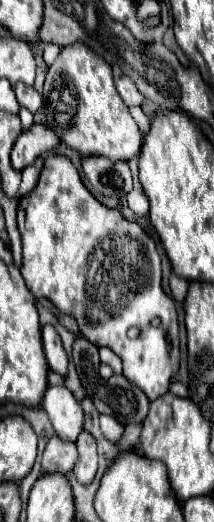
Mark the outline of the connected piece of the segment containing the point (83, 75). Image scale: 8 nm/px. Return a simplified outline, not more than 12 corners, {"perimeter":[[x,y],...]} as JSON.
{"perimeter":[[84,42],[46,72],[48,126],[80,156],[128,162],[142,134]]}

